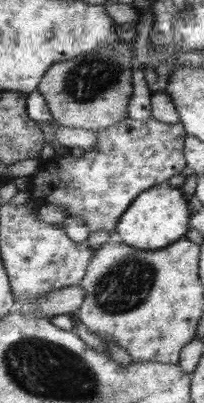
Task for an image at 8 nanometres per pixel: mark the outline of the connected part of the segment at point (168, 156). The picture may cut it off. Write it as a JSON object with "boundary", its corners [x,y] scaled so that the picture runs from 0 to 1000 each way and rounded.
{"boundary":[[[740,288],[716,298],[603,293],[559,313],[471,323],[475,362],[461,372],[422,372],[397,390],[353,385],[279,387],[206,400],[167,432],[147,434],[137,476],[152,501],[176,509],[275,504],[294,509],[333,538],[382,538],[422,553],[441,581],[466,571],[515,571],[559,586],[569,556],[603,526],[657,501],[672,484],[775,457],[819,454],[824,444],[882,429],[912,412],[902,390],[902,347],[912,320],[873,300],[863,308],[804,308]]]}

